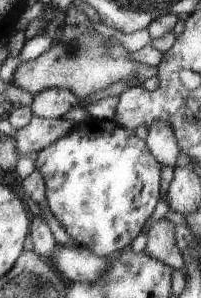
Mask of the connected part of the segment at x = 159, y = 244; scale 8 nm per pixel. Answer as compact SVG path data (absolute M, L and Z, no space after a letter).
M167 218L153 221L147 234L147 245L144 249L151 258L171 266L174 270L179 270L183 276L185 274L185 260L175 238L175 225Z

